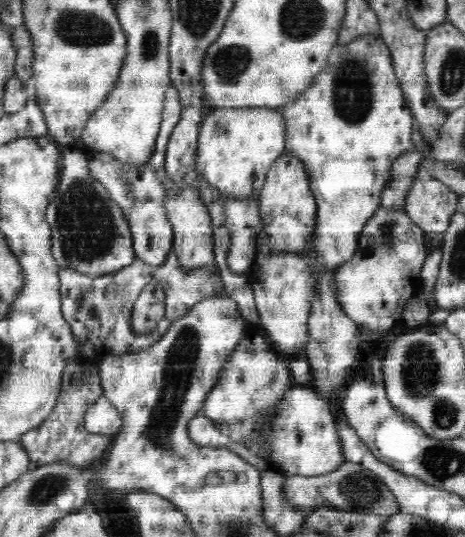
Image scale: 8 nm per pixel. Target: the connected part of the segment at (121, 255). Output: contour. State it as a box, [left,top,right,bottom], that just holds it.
[45,148,136,278]

